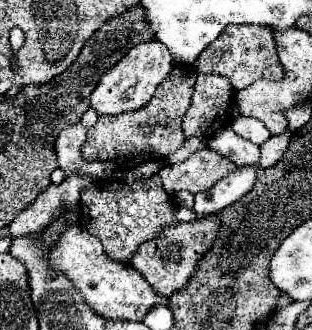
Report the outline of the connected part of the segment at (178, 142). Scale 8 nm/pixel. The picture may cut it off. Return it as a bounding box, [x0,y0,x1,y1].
[83,64,195,170]

